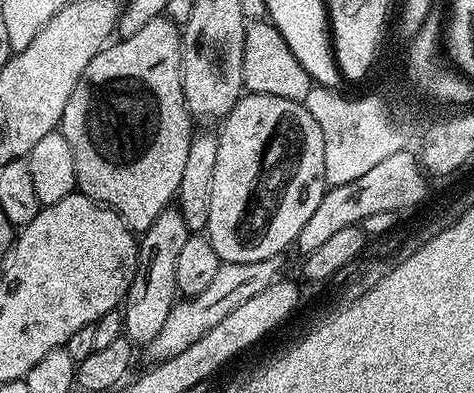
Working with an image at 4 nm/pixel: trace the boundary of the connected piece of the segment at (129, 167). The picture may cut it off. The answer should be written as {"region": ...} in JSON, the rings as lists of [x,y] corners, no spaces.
{"region":[[[167,18],[146,22],[138,34],[117,39],[100,49],[74,86],[58,125],[66,142],[70,142],[70,154],[74,154],[77,189],[96,203],[113,208],[136,234],[143,234],[158,214],[177,199],[182,170],[186,170],[194,120],[184,101],[181,75],[181,29]]]}

